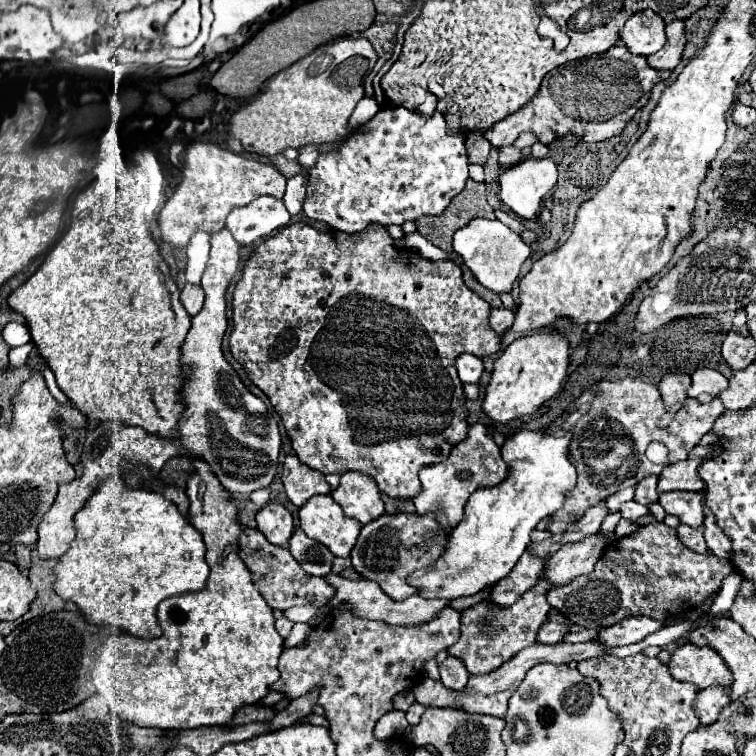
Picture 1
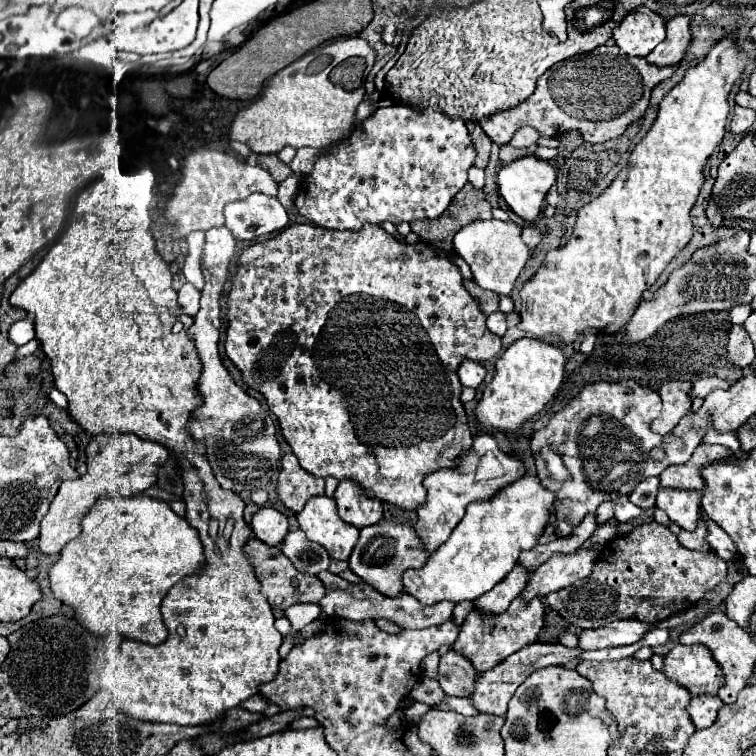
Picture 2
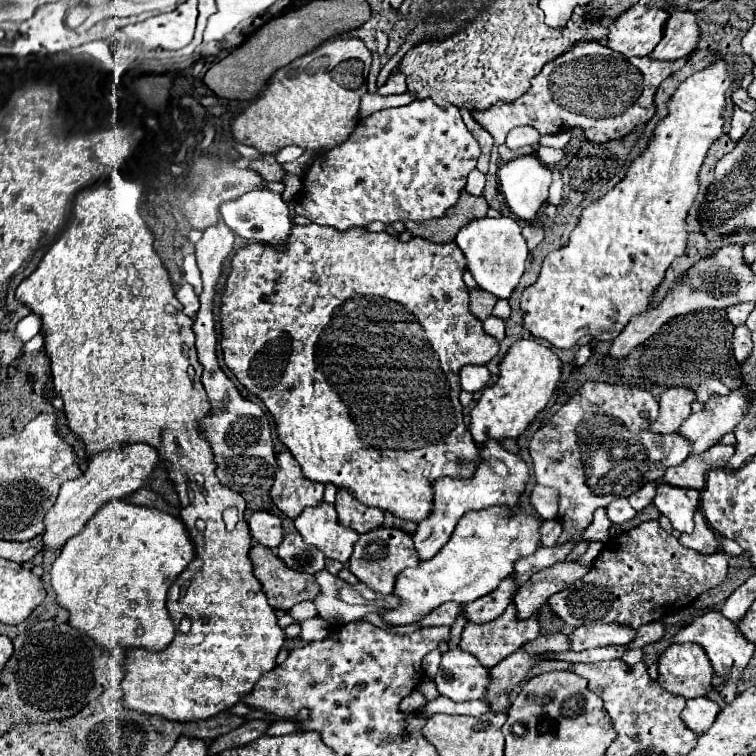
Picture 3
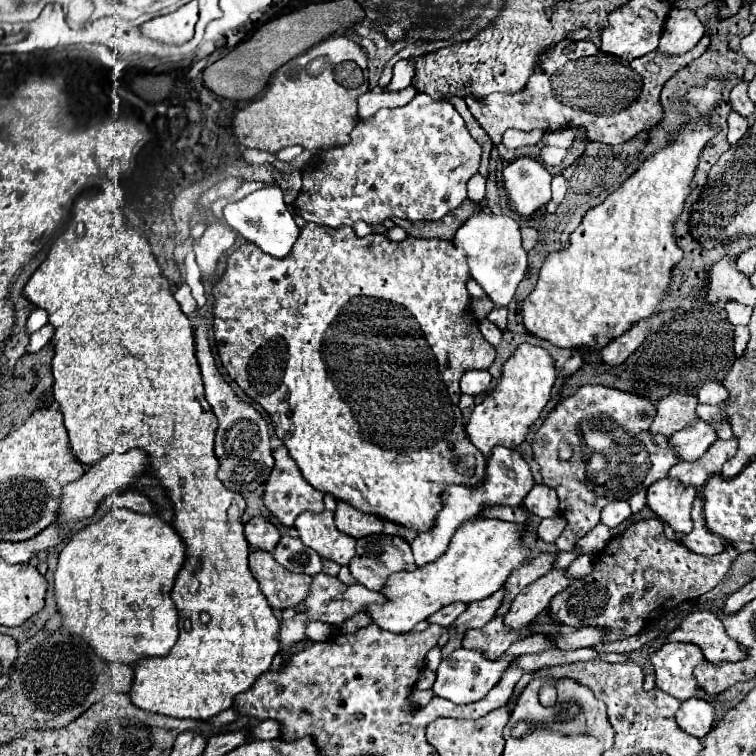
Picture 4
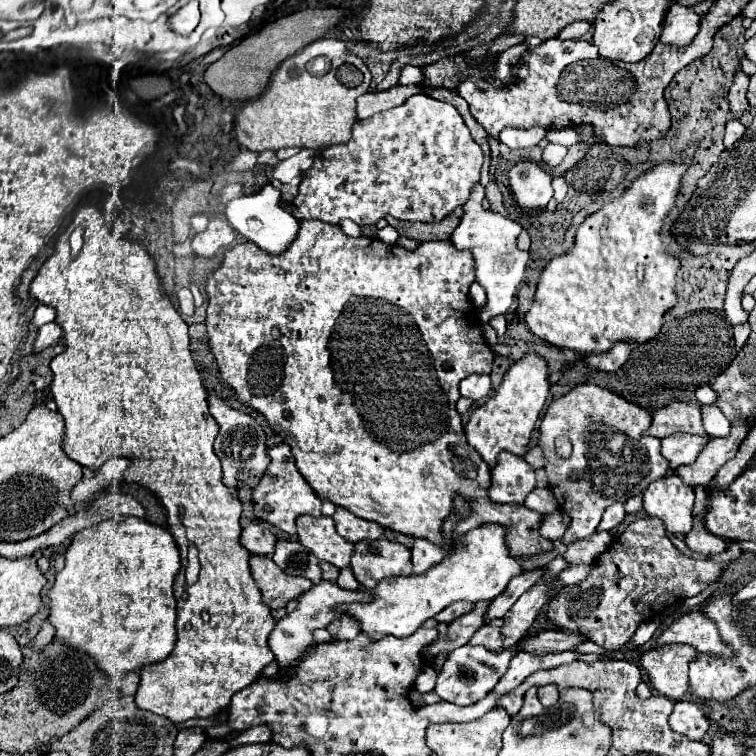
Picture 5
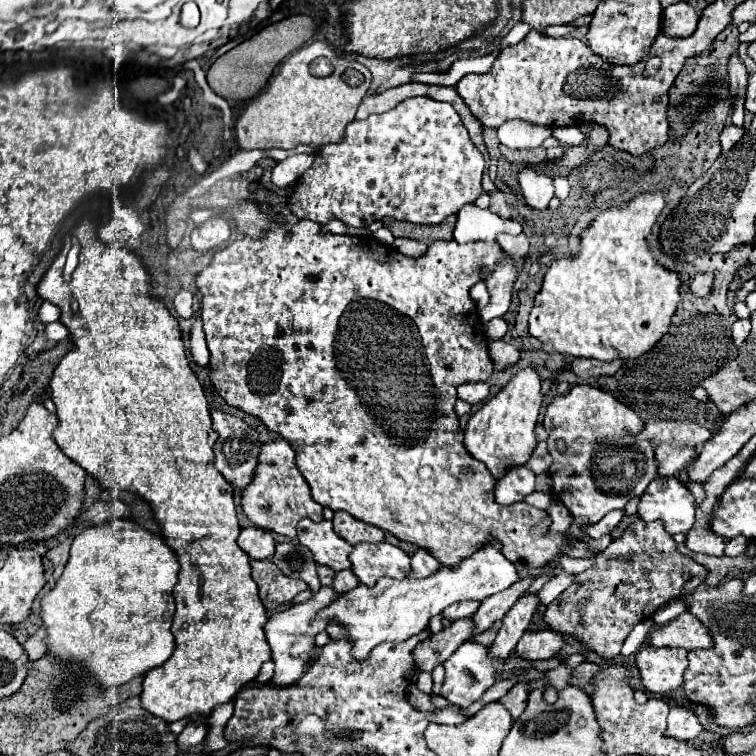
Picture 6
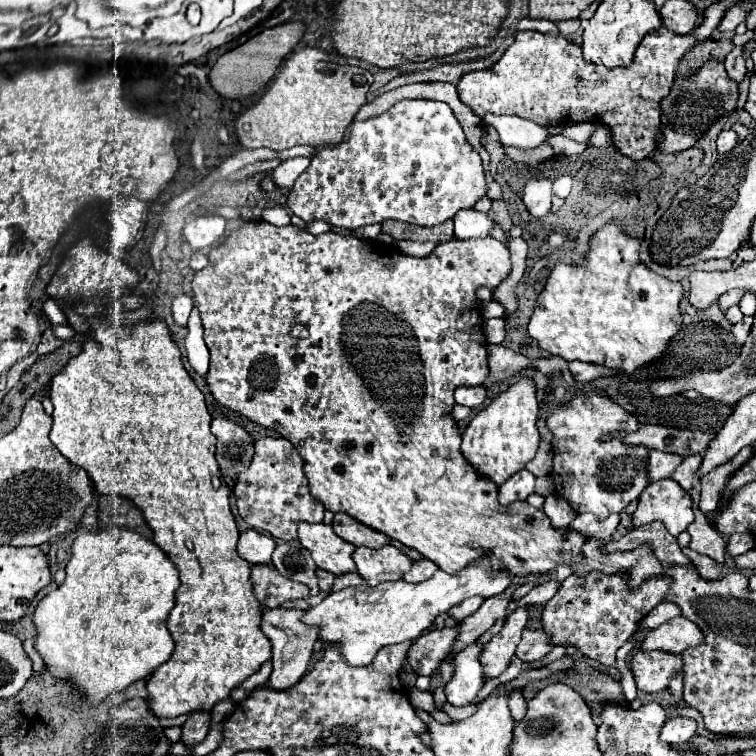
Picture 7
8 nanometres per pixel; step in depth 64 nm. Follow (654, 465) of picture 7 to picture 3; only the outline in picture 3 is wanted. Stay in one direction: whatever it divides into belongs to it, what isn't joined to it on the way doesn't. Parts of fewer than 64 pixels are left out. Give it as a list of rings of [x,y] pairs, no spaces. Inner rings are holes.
[[[742,386],[728,396],[712,398],[704,412],[692,414],[682,426],[680,436],[684,436],[688,442],[692,442],[690,454],[702,454],[710,446],[714,446],[724,434],[732,432],[736,422],[744,416],[744,410],[748,410],[750,394],[748,388]]]

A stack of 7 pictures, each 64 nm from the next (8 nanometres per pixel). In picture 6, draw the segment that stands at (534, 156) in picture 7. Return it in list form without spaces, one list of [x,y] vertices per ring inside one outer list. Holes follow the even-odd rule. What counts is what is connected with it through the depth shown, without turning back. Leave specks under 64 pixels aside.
[[[500,146],[500,152],[506,160],[518,162],[518,164],[528,164],[528,166],[534,166],[534,164],[540,164],[546,160],[546,148],[542,148],[542,146],[532,148],[532,150],[510,150],[506,146]]]

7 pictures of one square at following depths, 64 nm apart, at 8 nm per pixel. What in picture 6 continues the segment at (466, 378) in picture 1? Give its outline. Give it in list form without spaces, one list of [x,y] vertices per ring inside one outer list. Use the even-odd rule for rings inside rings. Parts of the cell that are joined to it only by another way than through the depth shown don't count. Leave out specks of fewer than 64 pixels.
[[[486,382],[458,386],[458,398],[464,400],[464,402],[468,402],[468,404],[478,404],[478,402],[486,400],[488,392],[490,392],[490,386]]]

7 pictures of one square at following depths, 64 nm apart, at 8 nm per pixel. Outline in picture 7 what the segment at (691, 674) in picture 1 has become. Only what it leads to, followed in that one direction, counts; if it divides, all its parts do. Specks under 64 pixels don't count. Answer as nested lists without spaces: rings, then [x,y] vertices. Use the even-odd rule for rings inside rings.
[[[662,650],[634,652],[632,654],[632,674],[638,690],[660,692],[668,688],[668,682],[676,670],[682,668],[682,658],[676,654],[664,654]]]

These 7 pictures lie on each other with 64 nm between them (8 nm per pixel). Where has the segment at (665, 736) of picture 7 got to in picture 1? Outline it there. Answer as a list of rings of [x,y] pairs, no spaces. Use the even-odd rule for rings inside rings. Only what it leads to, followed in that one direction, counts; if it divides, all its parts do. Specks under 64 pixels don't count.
[[[710,686],[708,690],[700,690],[696,700],[694,700],[694,712],[696,716],[700,718],[700,724],[702,726],[708,726],[712,722],[716,722],[720,710],[730,704],[730,698],[728,698],[728,692],[726,688],[720,688],[720,686]]]

